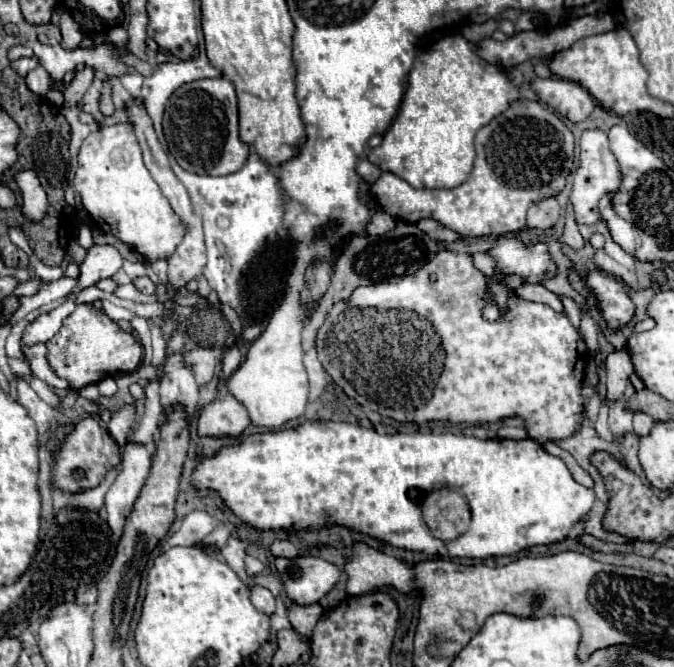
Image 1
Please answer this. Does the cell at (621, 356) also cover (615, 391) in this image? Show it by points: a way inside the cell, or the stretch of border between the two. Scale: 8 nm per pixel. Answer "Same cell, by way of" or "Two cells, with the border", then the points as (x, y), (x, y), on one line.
Same cell, by way of (617, 374)

